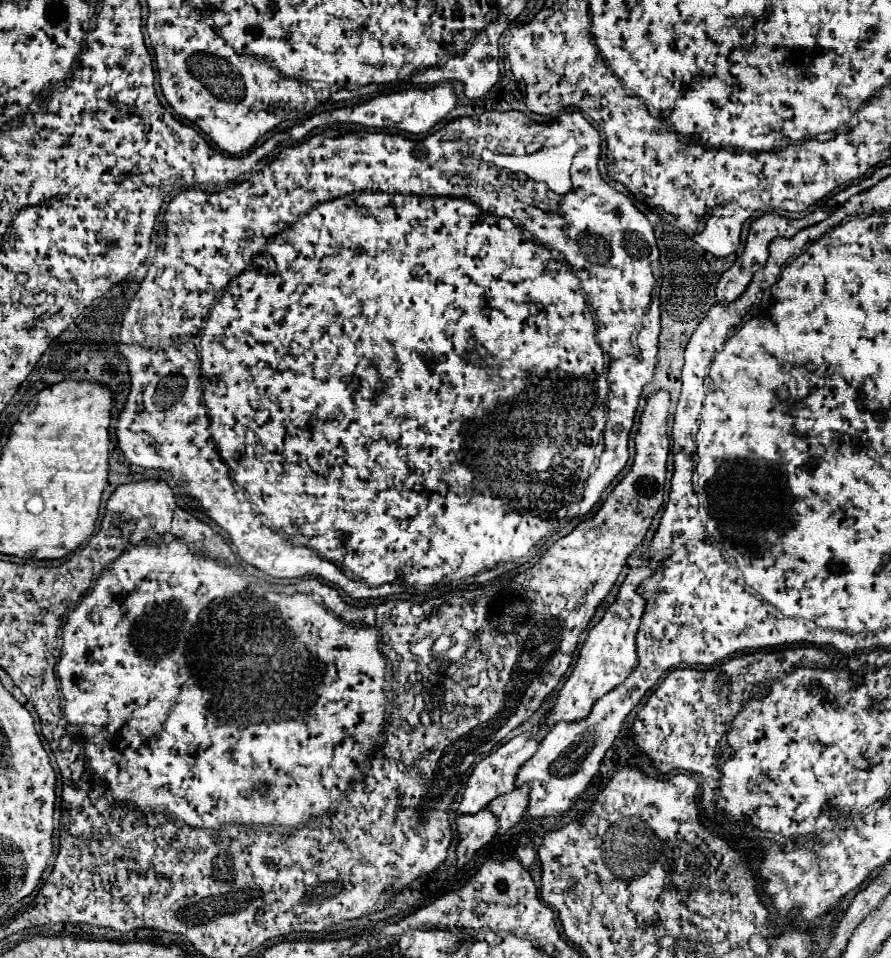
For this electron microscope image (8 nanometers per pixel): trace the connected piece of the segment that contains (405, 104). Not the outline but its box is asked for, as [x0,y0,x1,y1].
[288,83,456,139]

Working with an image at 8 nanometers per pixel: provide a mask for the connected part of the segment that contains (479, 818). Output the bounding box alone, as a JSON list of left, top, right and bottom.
[456,809,498,869]

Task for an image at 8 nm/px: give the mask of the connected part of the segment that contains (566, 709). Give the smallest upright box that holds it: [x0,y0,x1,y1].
[530,565,656,741]

